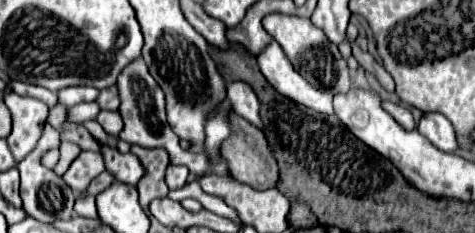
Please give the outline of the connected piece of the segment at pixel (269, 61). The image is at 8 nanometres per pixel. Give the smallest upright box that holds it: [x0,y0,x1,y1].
[257,42,335,114]

